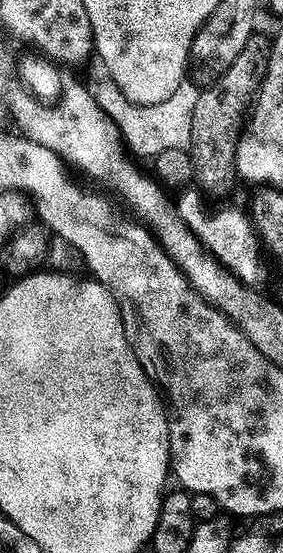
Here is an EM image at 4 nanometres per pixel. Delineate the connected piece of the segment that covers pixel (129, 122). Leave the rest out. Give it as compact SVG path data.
M106 77L103 80L97 87L95 85L94 97L118 126L122 140L133 156L155 157L162 151L185 149L189 146L192 113L199 94L193 82L185 81L170 99L163 100L162 103L140 105L130 103L111 78Z

